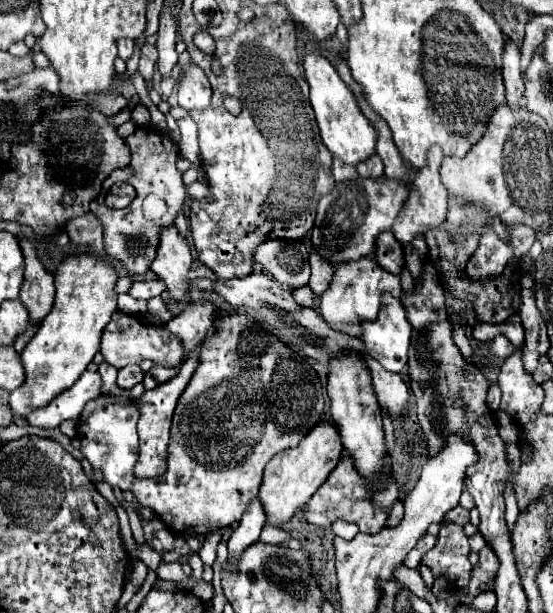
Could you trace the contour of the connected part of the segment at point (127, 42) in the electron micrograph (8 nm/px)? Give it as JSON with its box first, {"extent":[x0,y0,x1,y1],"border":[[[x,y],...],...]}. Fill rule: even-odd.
{"extent":[118,38,134,60],"border":[[[120,38],[118,40],[118,56],[122,60],[128,60],[132,56],[132,50],[134,50],[134,40],[132,38]]]}

